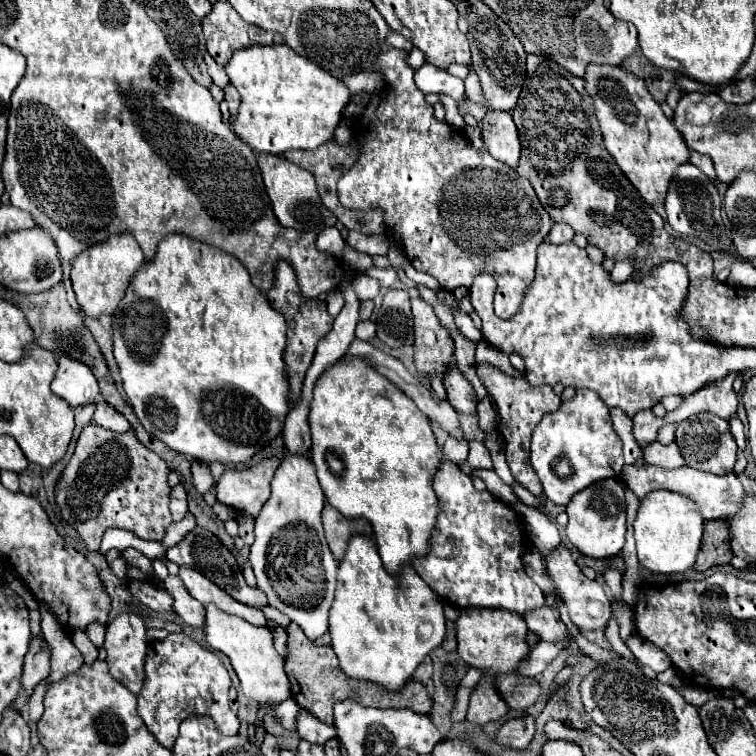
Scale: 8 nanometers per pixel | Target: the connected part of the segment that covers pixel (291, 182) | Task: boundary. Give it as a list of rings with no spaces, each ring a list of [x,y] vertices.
[[[257,155],[257,163],[263,175],[263,181],[267,183],[267,195],[271,199],[271,207],[275,211],[275,217],[283,227],[293,227],[297,231],[311,231],[311,233],[321,233],[327,227],[333,227],[337,219],[325,209],[317,195],[317,185],[315,179],[309,171],[297,167],[295,163],[289,163],[285,157],[275,157],[275,155]]]

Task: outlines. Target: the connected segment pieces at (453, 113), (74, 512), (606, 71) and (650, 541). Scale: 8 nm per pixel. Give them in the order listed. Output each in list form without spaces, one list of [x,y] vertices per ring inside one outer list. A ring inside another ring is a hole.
[[[445,94],[440,96],[439,102],[445,109],[445,121],[454,129],[463,129],[466,124],[463,116],[459,113],[457,102]]]
[[[89,423],[77,439],[75,453],[55,485],[55,501],[61,517],[71,523],[87,551],[97,551],[109,527],[125,529],[147,541],[161,541],[169,527],[167,463],[139,443],[135,431],[115,433]]]
[[[587,67],[585,89],[595,101],[607,151],[611,151],[619,169],[645,201],[651,205],[665,203],[675,171],[689,163],[691,157],[681,133],[673,127],[671,119],[663,115],[659,103],[651,99],[643,79],[637,79],[621,67]]]
[[[651,491],[645,497],[645,503],[639,505],[637,519],[633,523],[639,563],[651,573],[663,575],[675,575],[691,569],[701,551],[703,523],[705,519],[701,517],[697,503],[685,495],[677,495],[673,491]]]

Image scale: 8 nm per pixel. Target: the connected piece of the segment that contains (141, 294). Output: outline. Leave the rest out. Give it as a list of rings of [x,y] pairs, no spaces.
[[[169,235],[159,243],[155,263],[145,263],[141,271],[131,279],[131,285],[125,293],[125,299],[121,301],[121,307],[117,309],[117,315],[113,315],[113,353],[121,371],[123,389],[129,397],[129,403],[145,427],[145,431],[159,441],[163,441],[173,451],[193,457],[197,461],[203,461],[207,465],[211,463],[223,463],[223,465],[237,465],[237,463],[249,463],[261,449],[269,447],[283,431],[285,417],[289,413],[289,379],[285,377],[285,345],[287,345],[287,323],[277,309],[273,309],[271,301],[251,283],[251,277],[247,269],[231,255],[209,247],[205,243],[199,243],[195,239],[183,237],[183,235]]]

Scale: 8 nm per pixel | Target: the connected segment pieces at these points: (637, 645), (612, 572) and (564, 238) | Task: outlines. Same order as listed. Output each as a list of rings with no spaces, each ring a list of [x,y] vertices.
[[[631,633],[625,642],[639,662],[647,665],[651,671],[661,673],[671,667],[669,657],[649,641],[642,639],[637,633]]]
[[[605,569],[603,577],[605,577],[605,583],[611,587],[613,597],[619,599],[619,595],[621,595],[621,573],[617,569]]]
[[[555,223],[547,235],[547,241],[553,243],[553,245],[561,245],[561,243],[567,243],[571,241],[575,235],[573,229],[569,229],[569,225],[561,225],[561,223]]]

